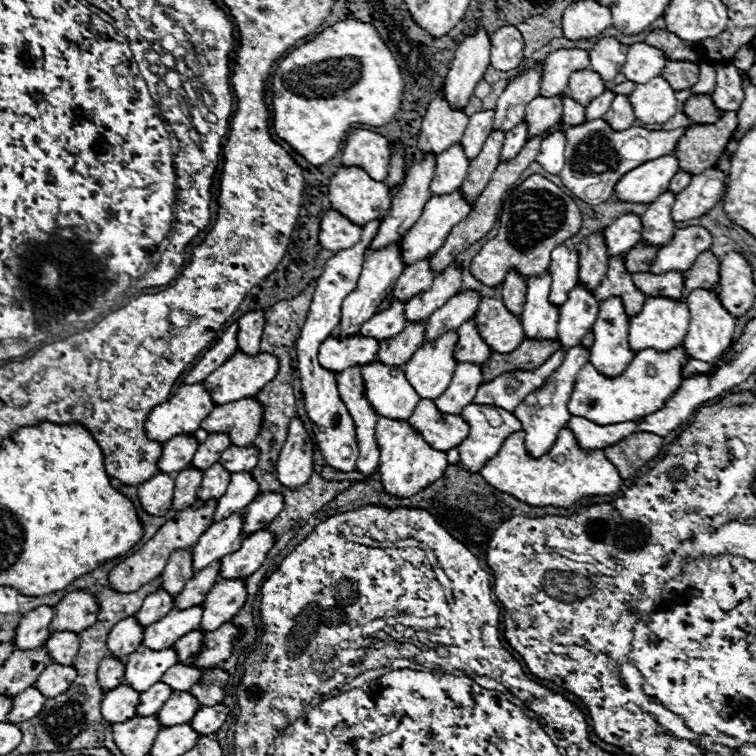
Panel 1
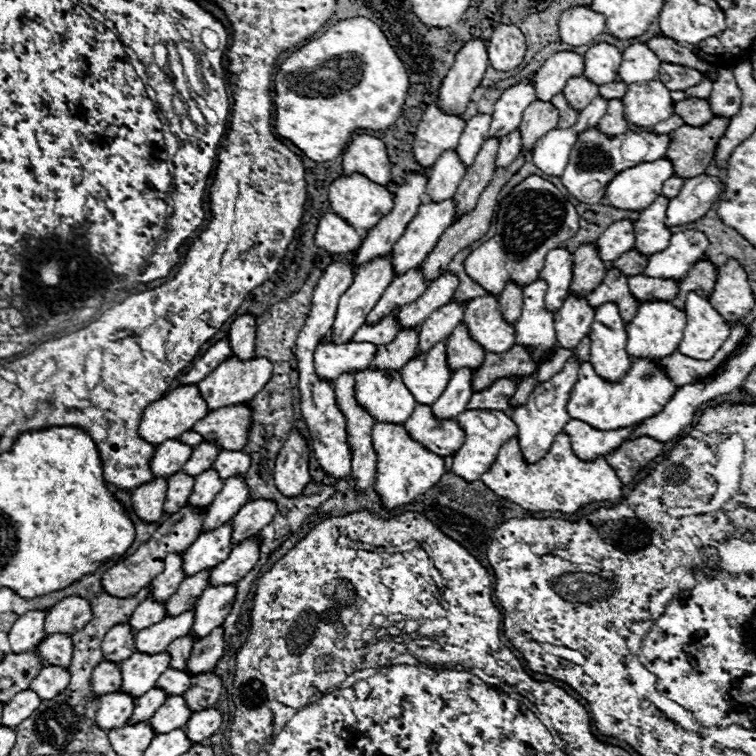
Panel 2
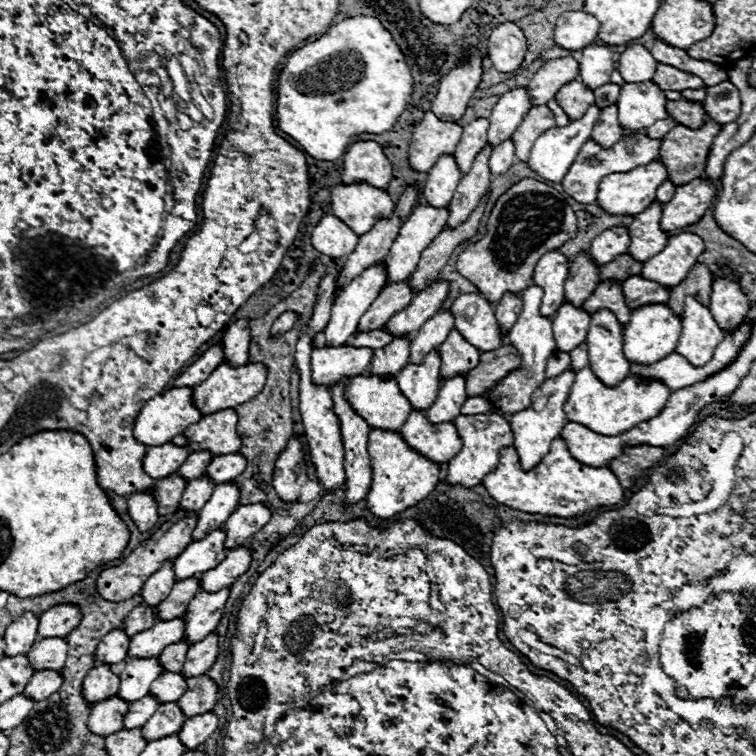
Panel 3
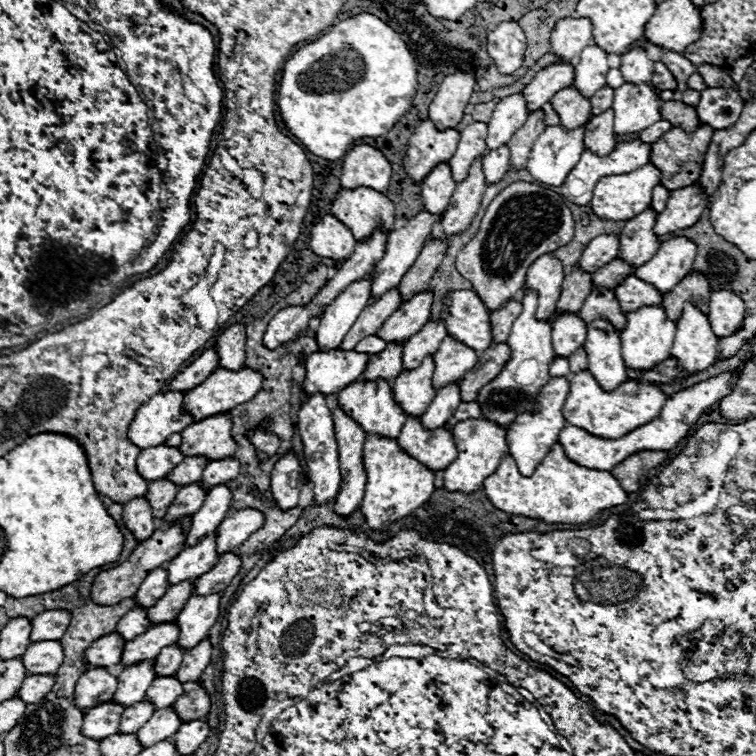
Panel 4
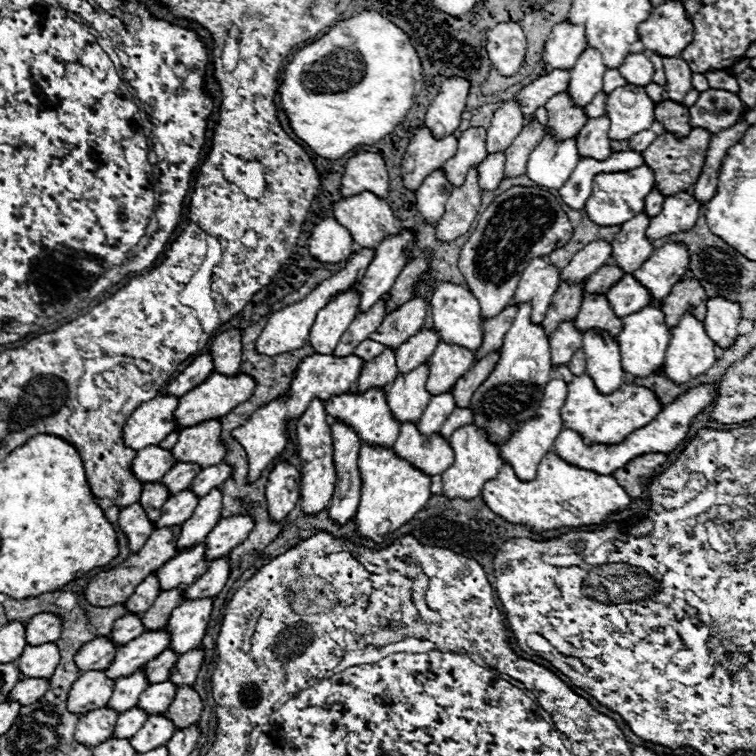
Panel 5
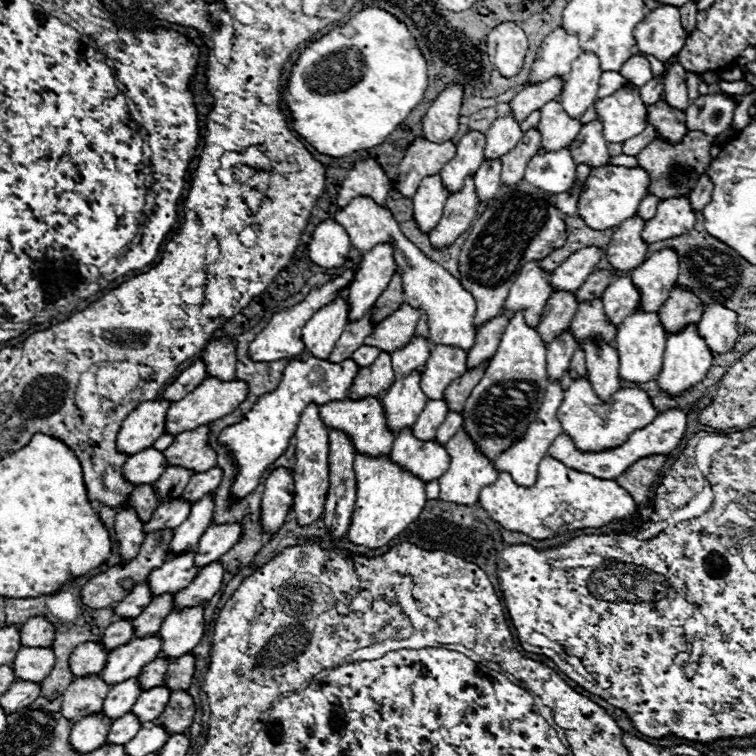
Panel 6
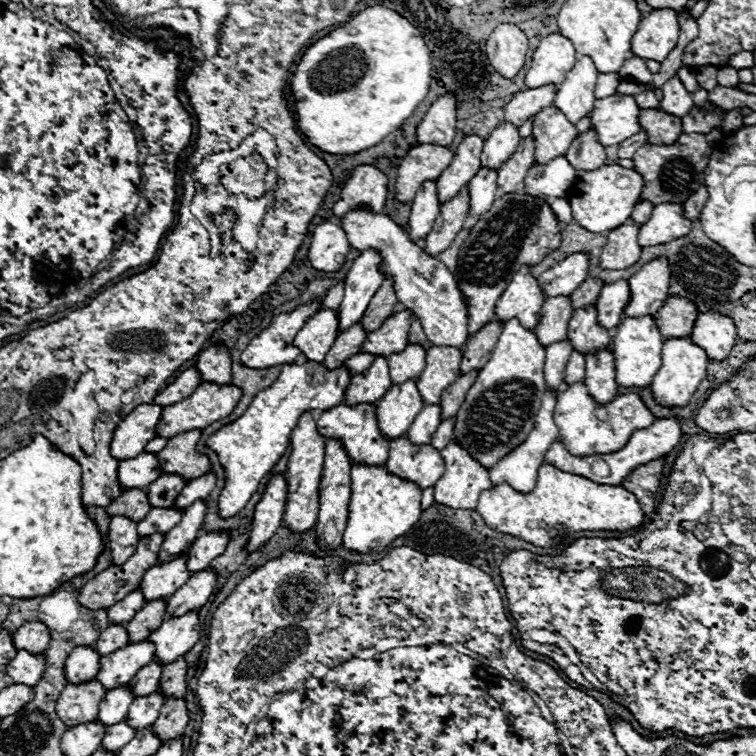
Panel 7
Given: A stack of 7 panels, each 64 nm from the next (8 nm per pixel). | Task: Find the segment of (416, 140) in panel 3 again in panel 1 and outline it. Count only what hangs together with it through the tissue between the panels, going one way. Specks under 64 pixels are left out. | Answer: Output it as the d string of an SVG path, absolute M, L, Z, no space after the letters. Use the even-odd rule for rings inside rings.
M440 90L438 94L434 94L426 110L426 116L422 120L418 146L424 152L432 150L440 154L448 146L454 146L462 140L466 126L468 126L468 116L462 110L450 108L444 92Z

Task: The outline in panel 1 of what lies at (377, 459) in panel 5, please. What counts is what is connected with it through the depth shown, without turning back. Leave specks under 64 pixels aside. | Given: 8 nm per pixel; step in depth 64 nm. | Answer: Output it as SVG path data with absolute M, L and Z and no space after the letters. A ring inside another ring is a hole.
M380 418L376 424L376 440L380 448L380 480L386 484L386 492L394 496L412 496L414 492L420 492L422 488L430 486L434 480L438 480L446 466L448 458L446 452L434 450L412 426L408 420L392 420L392 418Z

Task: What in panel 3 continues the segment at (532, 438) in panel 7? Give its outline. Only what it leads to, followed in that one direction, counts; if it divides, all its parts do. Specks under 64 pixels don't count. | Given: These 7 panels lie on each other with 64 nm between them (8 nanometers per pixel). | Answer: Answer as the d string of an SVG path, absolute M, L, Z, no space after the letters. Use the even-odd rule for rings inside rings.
M568 368L566 372L562 372L560 376L554 376L550 380L546 380L536 392L534 392L534 398L540 398L540 396L548 396L548 404L544 410L522 410L522 412L516 412L514 416L508 416L510 420L510 426L514 428L514 446L516 446L516 452L518 452L518 458L520 458L520 464L524 470L530 470L534 468L548 452L550 452L550 444L552 440L562 432L562 428L568 424L568 418L564 414L564 404L568 400L568 394L570 394L570 388L574 384L574 376L576 372L572 368Z

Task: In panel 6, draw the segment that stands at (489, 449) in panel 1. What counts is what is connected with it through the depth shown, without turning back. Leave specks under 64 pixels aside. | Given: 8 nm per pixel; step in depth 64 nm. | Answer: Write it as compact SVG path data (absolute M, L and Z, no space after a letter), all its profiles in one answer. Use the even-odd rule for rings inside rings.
M460 430L452 436L452 440L446 444L446 450L448 450L452 462L450 462L448 472L442 478L438 478L440 480L440 500L456 502L456 504L474 504L480 496L480 490L498 478L498 472L496 472L492 460L488 460L478 450L474 440L464 430Z

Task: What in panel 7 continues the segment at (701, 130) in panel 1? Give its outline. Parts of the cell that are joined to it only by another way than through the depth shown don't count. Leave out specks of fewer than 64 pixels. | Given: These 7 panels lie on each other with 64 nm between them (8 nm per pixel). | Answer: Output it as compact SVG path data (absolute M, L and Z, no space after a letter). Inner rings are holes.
M682 134L672 146L646 144L634 154L634 170L644 176L644 192L642 200L650 200L652 204L662 202L684 202L692 196L694 190L704 182L704 170L710 160L712 146L708 144L704 134Z

